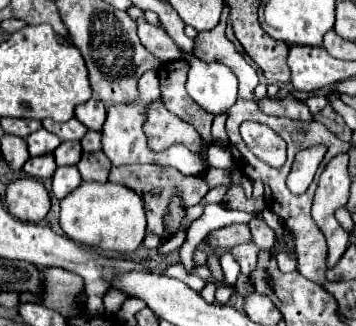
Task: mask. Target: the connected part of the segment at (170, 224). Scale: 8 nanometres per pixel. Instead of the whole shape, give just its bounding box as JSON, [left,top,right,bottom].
[164,195,186,237]

